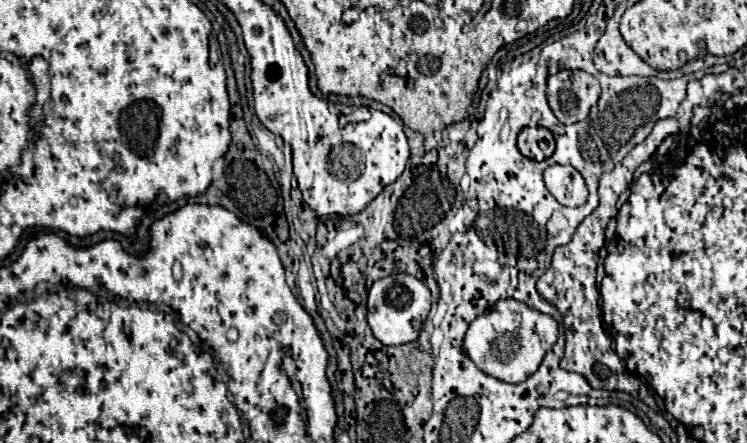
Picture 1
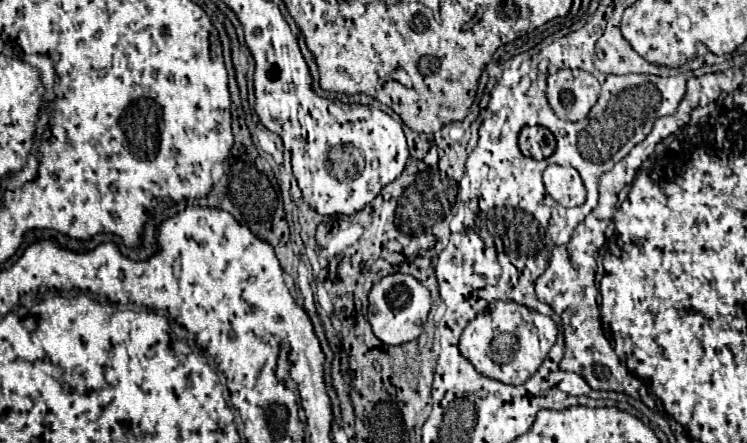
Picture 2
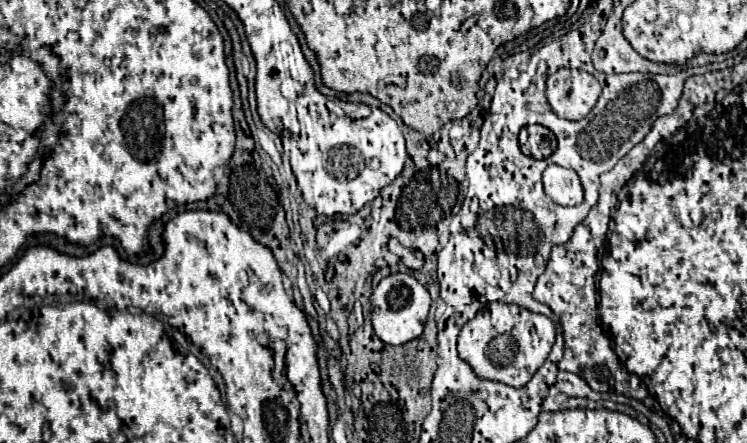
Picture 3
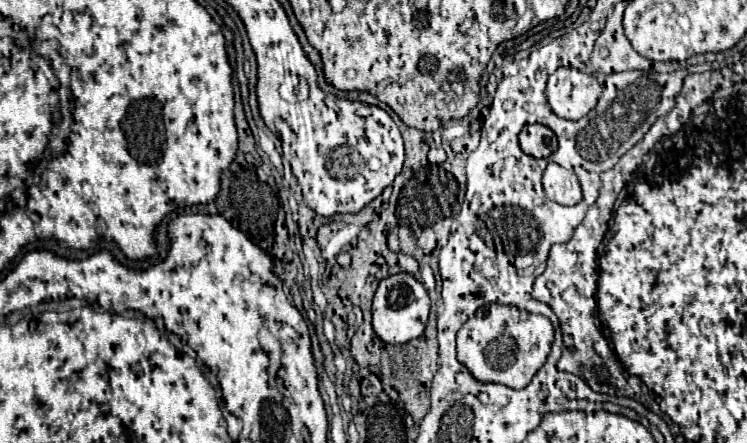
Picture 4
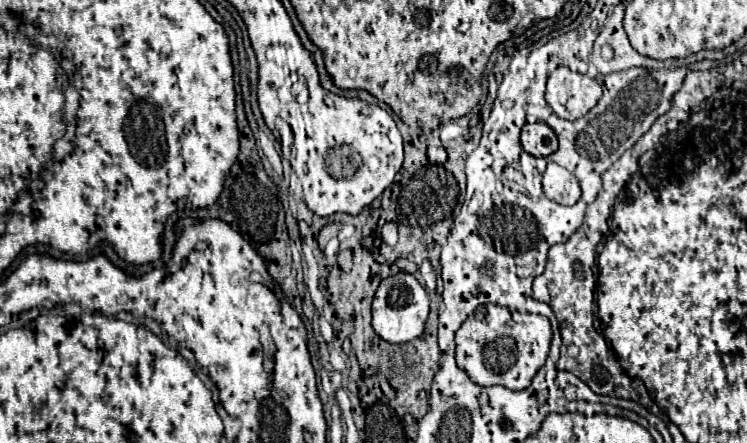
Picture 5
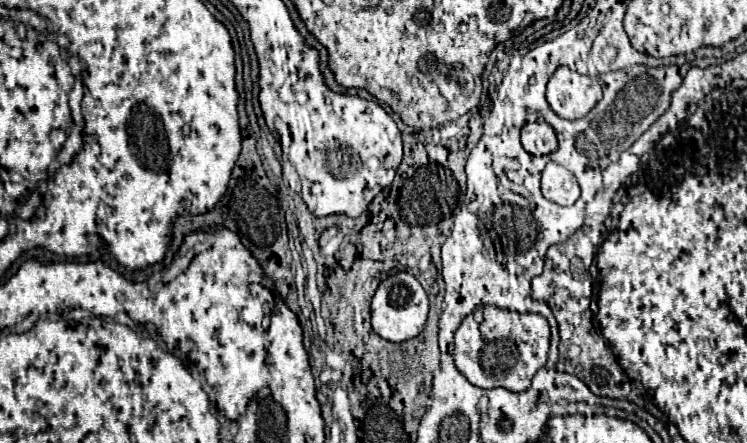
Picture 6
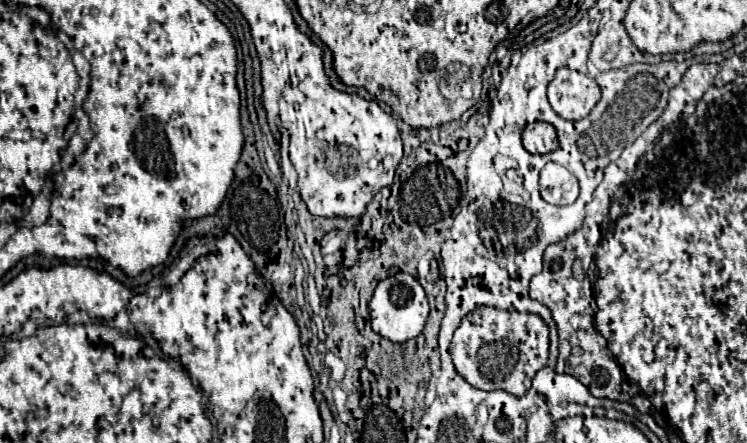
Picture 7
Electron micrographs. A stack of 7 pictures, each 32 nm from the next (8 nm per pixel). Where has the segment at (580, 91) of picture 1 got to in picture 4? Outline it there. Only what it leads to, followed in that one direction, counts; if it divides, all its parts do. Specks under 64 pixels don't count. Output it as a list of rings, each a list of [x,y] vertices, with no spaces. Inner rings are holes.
[[[558,68],[546,86],[546,98],[552,106],[552,112],[566,120],[580,120],[586,116],[598,102],[602,88],[592,74]]]

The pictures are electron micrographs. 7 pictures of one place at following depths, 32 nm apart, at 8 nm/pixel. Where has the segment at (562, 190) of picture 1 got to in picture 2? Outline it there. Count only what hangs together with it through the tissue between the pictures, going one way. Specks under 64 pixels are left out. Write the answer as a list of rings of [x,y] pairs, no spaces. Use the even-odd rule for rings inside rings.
[[[550,164],[544,170],[544,186],[548,194],[562,206],[580,206],[586,200],[584,182],[572,166]]]

